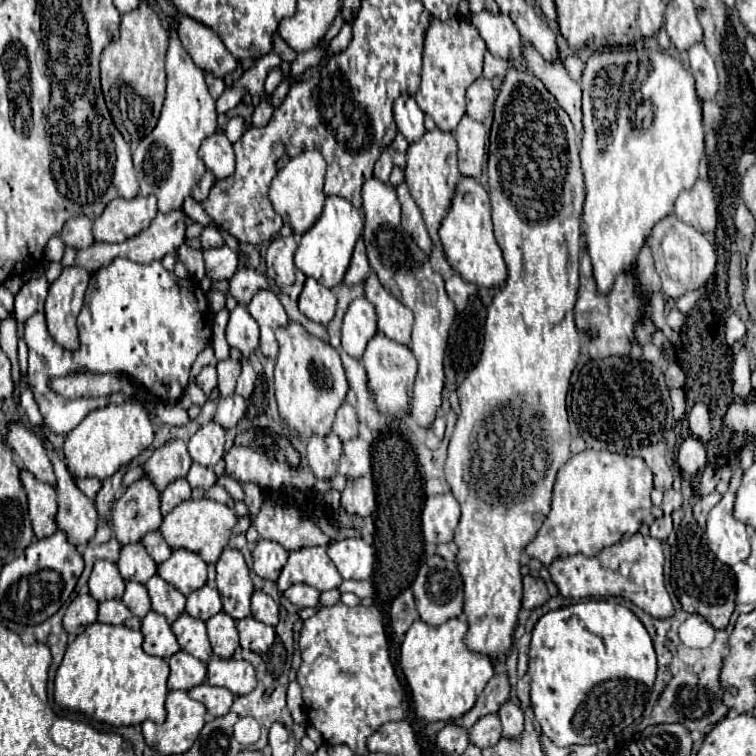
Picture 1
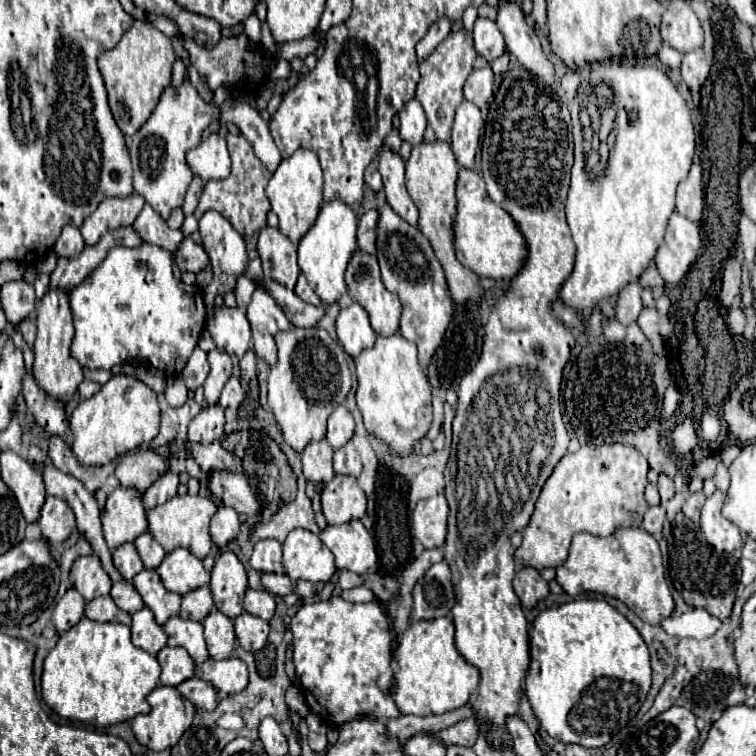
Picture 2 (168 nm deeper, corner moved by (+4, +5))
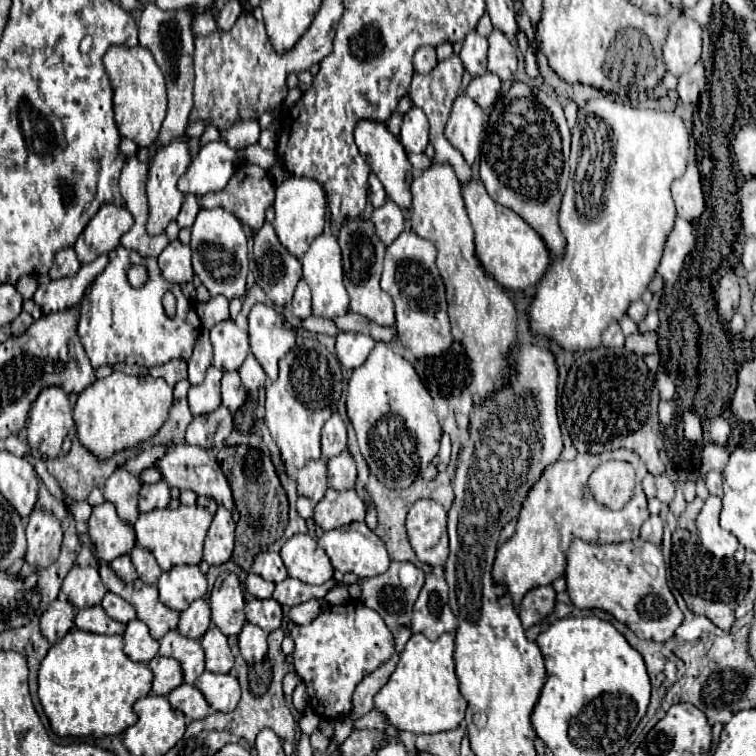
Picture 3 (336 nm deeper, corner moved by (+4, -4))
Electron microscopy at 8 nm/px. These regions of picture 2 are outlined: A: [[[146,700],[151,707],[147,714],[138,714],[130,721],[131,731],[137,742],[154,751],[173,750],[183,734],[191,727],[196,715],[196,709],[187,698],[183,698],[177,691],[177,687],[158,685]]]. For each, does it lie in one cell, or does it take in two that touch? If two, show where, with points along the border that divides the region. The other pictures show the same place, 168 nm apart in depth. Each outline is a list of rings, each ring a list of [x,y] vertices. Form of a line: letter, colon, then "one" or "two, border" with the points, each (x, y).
A: one

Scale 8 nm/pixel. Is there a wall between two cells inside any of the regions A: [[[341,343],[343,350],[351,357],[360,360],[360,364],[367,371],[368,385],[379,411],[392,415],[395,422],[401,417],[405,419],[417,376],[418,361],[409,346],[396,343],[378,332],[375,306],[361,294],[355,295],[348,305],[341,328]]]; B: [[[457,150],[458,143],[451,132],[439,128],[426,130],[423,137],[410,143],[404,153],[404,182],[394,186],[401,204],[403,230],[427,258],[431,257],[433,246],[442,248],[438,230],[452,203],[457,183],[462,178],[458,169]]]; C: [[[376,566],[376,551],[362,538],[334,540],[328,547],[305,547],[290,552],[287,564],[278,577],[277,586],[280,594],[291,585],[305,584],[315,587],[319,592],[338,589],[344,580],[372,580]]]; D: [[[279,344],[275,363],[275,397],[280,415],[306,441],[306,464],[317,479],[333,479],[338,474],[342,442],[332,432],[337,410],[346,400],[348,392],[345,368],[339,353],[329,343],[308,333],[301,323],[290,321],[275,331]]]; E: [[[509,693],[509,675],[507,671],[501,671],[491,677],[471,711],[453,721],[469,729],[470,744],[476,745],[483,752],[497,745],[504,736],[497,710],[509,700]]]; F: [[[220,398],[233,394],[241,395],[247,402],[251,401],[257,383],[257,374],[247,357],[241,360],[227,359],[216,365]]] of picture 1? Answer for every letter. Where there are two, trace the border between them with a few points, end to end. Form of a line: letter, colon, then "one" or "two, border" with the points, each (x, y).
A: two, border (377, 331), (368, 340), (360, 359)
B: two, border (404, 182), (410, 192), (410, 196), (420, 211), (426, 231), (434, 245)
C: two, border (327, 548), (326, 553), (343, 580)
D: two, border (331, 432), (325, 436), (313, 433), (306, 441)
E: two, border (496, 714), (485, 714), (469, 729)
F: two, border (247, 359), (243, 363), (240, 374), (236, 379), (235, 393)

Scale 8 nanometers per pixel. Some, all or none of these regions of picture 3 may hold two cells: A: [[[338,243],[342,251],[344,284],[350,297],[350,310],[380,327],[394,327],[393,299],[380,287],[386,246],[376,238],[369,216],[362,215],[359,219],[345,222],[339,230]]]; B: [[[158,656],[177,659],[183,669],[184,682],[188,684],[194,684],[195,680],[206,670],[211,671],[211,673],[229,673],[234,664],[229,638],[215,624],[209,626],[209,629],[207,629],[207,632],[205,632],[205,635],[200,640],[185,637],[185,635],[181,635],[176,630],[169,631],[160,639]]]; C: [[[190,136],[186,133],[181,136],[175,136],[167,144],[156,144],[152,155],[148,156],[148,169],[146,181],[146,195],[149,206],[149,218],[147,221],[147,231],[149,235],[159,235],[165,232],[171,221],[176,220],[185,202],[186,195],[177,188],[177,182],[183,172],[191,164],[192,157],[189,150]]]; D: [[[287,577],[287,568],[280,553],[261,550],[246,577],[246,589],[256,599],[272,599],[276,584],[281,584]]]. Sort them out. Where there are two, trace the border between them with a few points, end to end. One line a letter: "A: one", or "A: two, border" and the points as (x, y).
A: one
B: two, border (200, 640), (204, 655), (206, 669)
C: one
D: two, border (250, 573), (258, 574), (276, 583)

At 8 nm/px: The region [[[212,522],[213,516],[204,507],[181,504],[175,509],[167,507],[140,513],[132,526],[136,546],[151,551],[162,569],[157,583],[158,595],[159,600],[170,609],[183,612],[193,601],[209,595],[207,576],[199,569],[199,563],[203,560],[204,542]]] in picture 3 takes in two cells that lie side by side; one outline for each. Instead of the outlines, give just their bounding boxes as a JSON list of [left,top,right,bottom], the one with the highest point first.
[[132,504,213,572],[157,565,208,612]]

